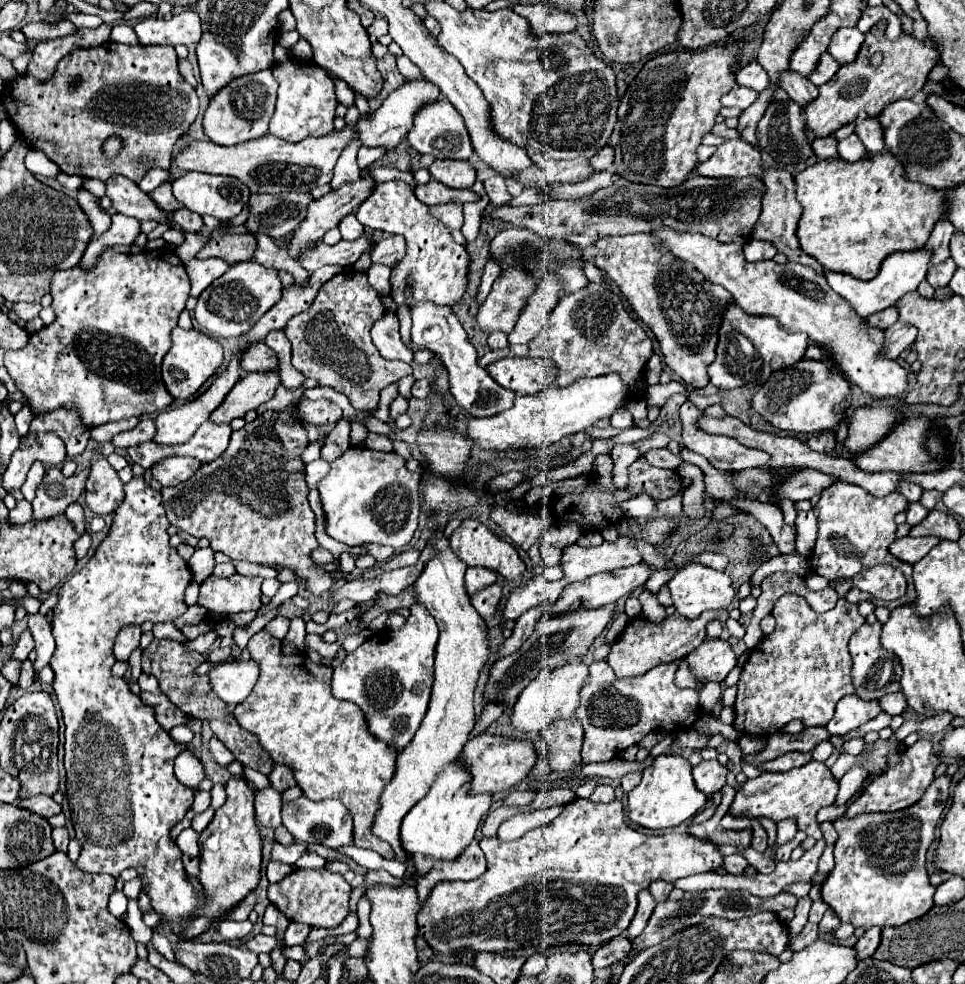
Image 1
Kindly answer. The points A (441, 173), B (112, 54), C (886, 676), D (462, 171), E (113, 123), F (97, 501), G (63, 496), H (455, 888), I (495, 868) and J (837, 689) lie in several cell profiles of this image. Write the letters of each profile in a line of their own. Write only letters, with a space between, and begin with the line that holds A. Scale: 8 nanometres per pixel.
A D
B E
C
F
G
H I
J

